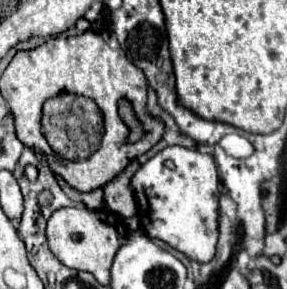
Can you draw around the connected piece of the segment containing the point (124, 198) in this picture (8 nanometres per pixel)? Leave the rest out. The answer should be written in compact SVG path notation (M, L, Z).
M133 161L121 175L117 175L113 181L109 181L103 187L105 207L111 209L113 213L119 213L121 217L137 215L137 203L135 203L135 195L131 189L131 179L139 167L141 167L139 161Z

